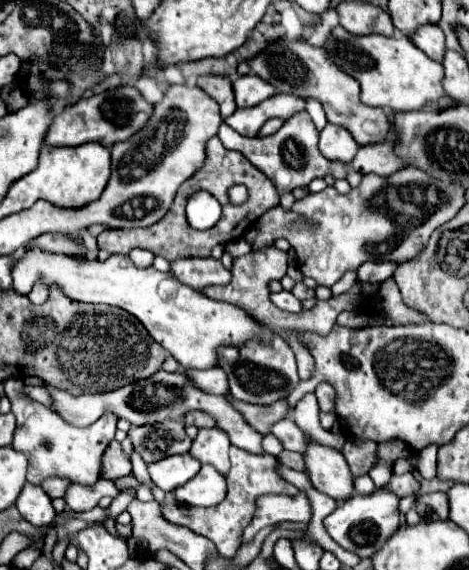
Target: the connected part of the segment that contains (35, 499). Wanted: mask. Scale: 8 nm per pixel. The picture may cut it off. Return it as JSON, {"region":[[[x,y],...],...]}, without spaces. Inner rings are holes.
{"region":[[[32,483],[24,485],[20,497],[16,499],[16,507],[18,507],[20,515],[38,529],[48,527],[56,517],[52,499],[42,491],[42,487],[32,485]]]}

